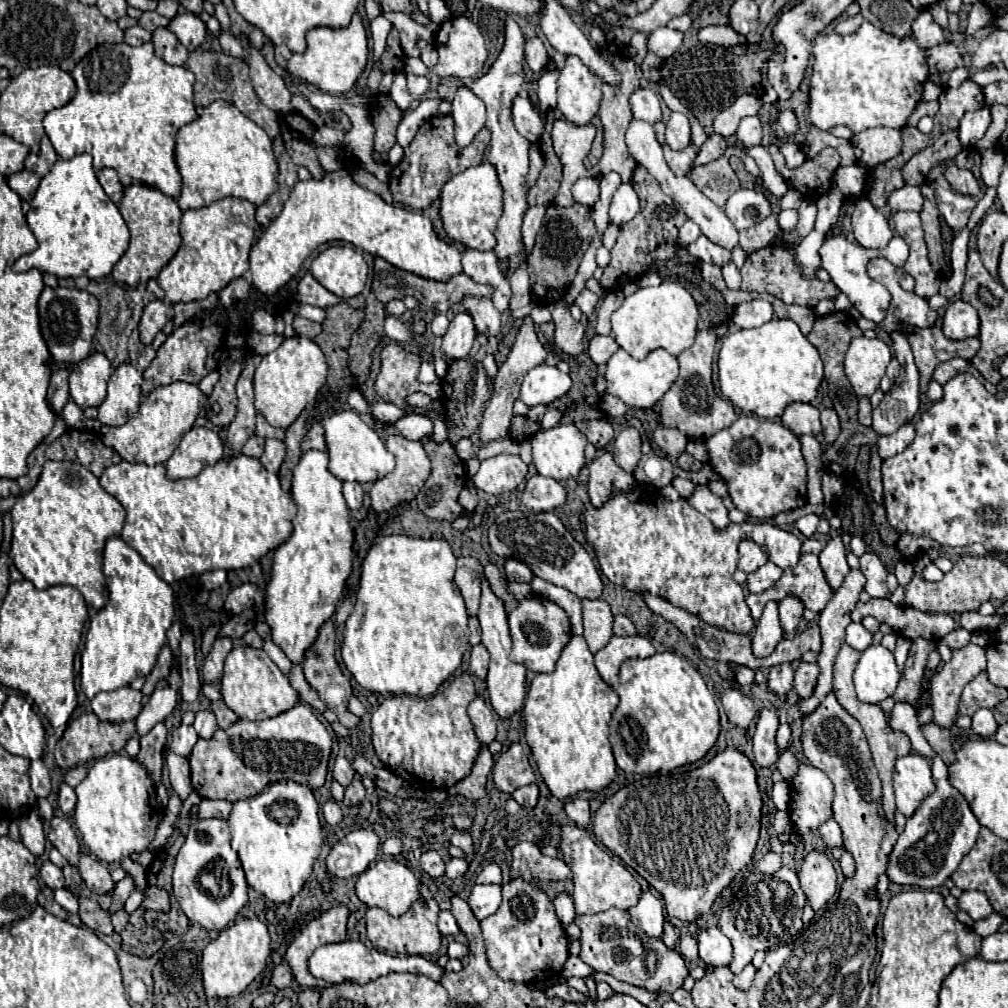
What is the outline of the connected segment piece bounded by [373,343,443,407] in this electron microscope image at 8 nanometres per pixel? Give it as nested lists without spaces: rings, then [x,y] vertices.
[[[393,343],[381,349],[381,371],[375,379],[375,393],[397,407],[407,405],[407,397],[421,391],[427,393],[431,399],[439,399],[443,395],[441,387],[431,383],[417,381],[421,365],[421,355],[405,351],[401,345]]]

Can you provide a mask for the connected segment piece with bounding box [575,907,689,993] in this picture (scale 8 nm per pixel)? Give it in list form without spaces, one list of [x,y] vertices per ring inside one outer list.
[[[607,909],[595,915],[577,915],[575,925],[581,929],[581,959],[595,971],[613,975],[619,981],[639,985],[647,991],[671,993],[681,987],[689,975],[685,959],[675,949],[667,949],[659,939],[647,939],[639,927],[631,923],[627,911]]]

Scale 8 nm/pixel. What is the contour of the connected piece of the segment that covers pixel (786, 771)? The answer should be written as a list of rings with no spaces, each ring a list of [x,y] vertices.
[[[787,749],[787,751],[779,757],[777,767],[779,767],[781,775],[785,777],[785,781],[787,781],[787,783],[791,783],[791,779],[793,779],[793,777],[795,777],[795,773],[797,773],[797,757],[793,755],[793,751],[791,751],[791,749]]]

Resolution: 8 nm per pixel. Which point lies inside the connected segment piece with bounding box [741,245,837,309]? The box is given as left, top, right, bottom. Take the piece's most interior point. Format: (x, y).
(771, 269)

